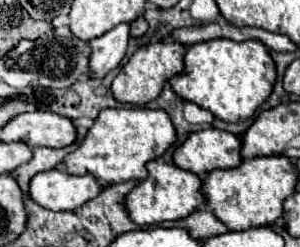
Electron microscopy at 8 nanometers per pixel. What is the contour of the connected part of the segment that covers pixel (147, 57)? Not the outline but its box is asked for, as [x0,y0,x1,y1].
[110,40,184,106]

